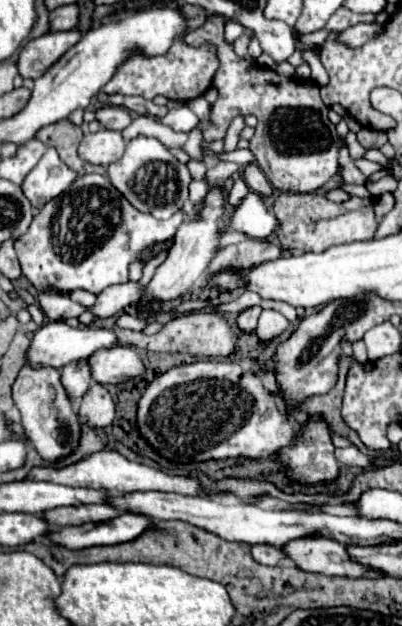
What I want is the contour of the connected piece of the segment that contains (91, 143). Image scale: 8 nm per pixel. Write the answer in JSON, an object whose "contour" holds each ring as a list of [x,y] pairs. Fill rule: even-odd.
{"contour":[[[101,128],[95,134],[85,134],[79,144],[79,156],[91,164],[109,166],[113,160],[119,160],[125,152],[125,138],[117,130]]]}

